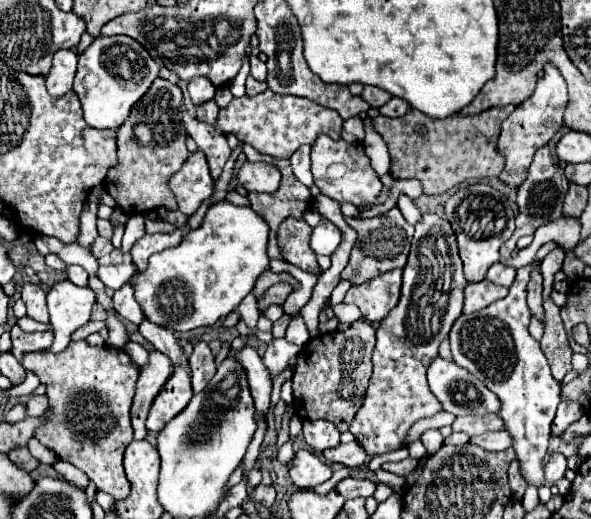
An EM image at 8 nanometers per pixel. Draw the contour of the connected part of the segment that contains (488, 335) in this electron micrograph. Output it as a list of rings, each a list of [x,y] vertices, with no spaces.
[[[522,266],[506,298],[470,316],[460,316],[450,330],[452,358],[500,400],[500,418],[510,436],[514,436],[516,458],[522,466],[522,476],[528,484],[544,484],[544,456],[550,440],[550,426],[560,404],[562,384],[550,376],[550,366],[540,344],[530,336],[530,310],[526,304],[526,286],[530,280],[530,266]]]

